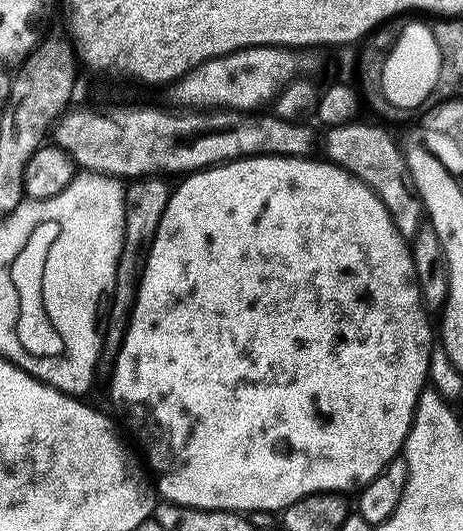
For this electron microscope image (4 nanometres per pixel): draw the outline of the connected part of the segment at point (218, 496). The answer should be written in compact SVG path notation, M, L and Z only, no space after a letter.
M259 153L253 157L243 157L217 167L208 167L201 171L187 174L186 179L177 188L173 188L170 200L166 202L164 213L160 217L160 225L154 238L149 240L148 254L138 281L138 293L134 297L134 309L130 313L130 324L117 359L113 360L114 376L110 379L110 395L114 403L126 414L134 435L146 446L146 455L150 458L149 470L158 474L156 491L167 503L177 503L179 507L198 507L201 511L233 511L235 513L250 513L246 511L275 511L281 513L288 505L300 501L309 495L320 491L337 491L350 493L361 489L386 468L392 460L399 458L406 445L406 434L414 420L414 410L418 404L420 393L427 386L426 374L430 371L430 319L428 308L422 298L422 290L418 287L418 279L414 276L414 258L410 255L407 240L396 229L388 209L376 197L376 193L350 175L342 167L329 161L317 163L311 157L291 157L281 153Z

